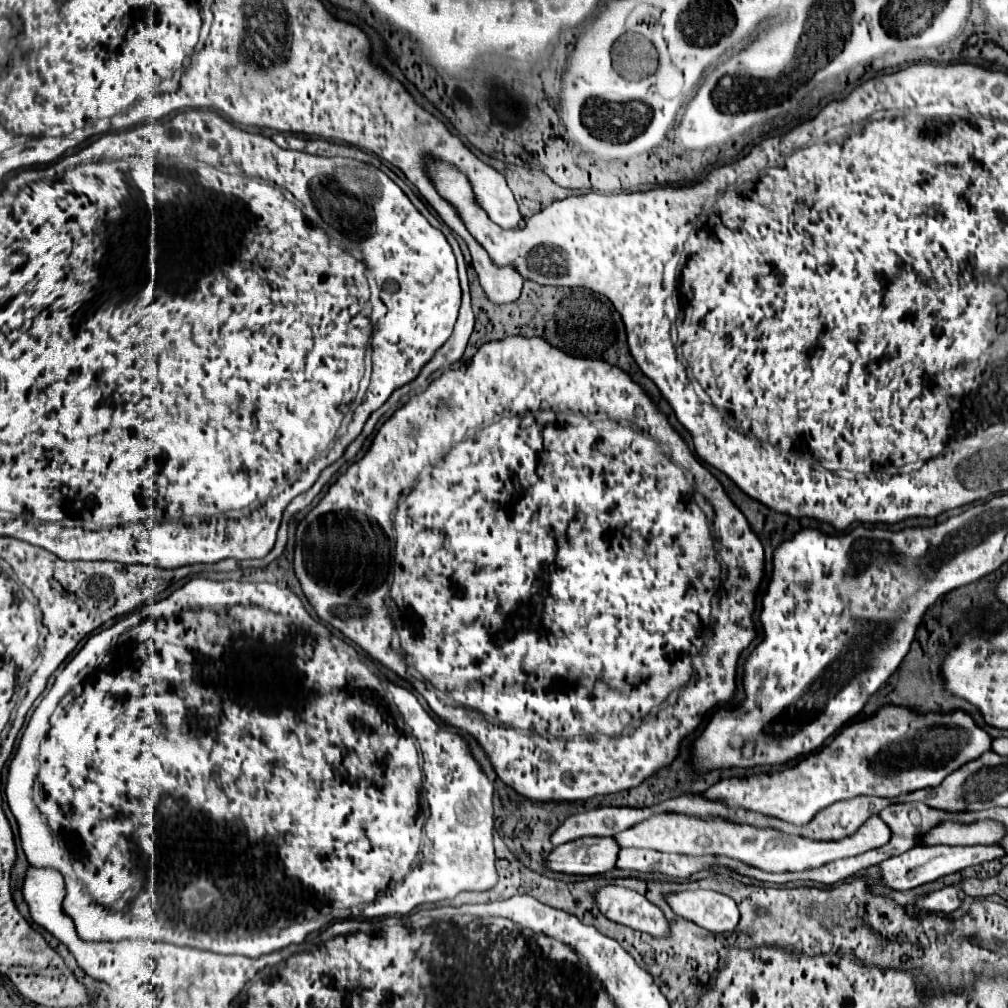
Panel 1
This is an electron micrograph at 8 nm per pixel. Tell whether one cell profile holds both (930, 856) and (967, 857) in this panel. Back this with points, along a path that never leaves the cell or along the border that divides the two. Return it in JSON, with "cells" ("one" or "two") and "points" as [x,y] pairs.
{"cells":"one","points":[[944,849]]}

